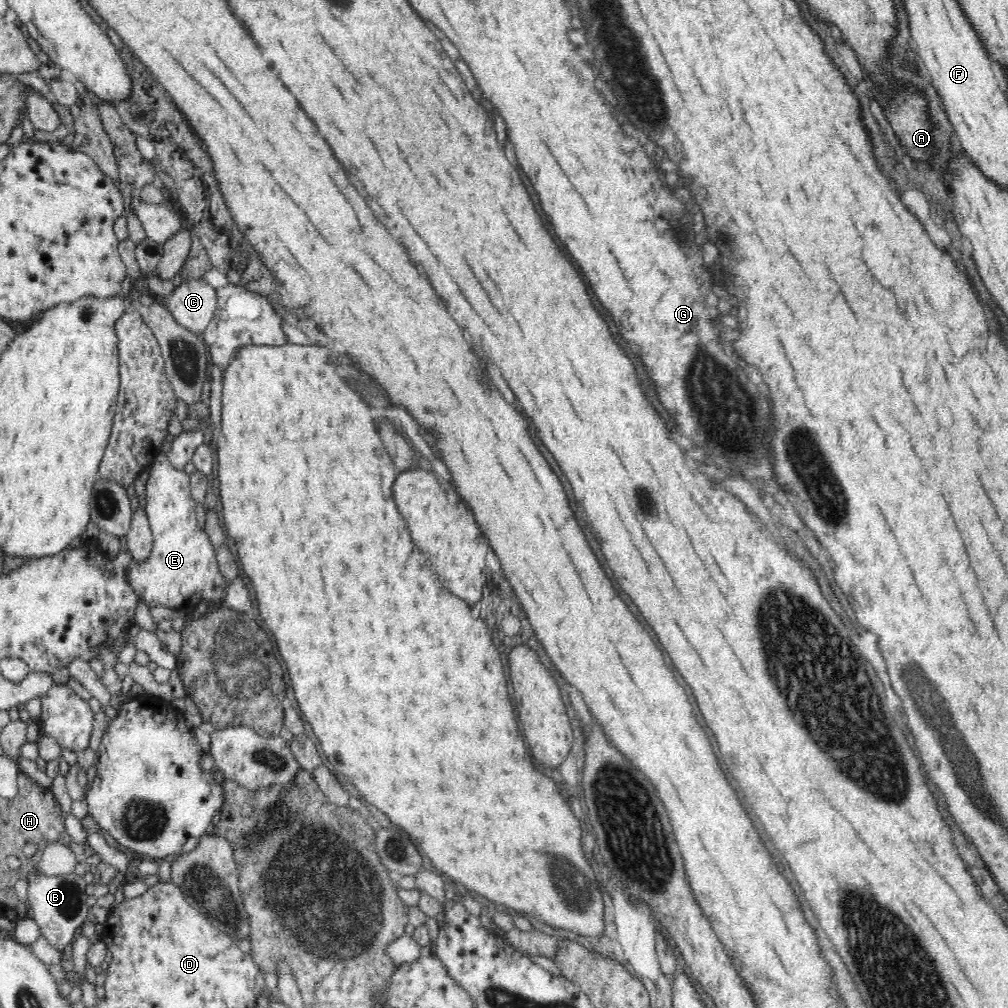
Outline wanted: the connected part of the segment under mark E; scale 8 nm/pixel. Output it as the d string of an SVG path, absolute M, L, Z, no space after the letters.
M160 453L151 464L150 476L146 480L146 507L153 534L152 552L142 561L134 561L130 568L129 582L138 598L143 598L146 605L166 606L177 610L182 615L192 611L201 600L214 601L223 598L227 582L220 573L217 554L205 531L200 529L196 518L196 503L190 494L189 478L185 471L178 470L168 462L167 453Z

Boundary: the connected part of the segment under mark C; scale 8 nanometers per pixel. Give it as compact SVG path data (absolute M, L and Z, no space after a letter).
M202 278L184 279L164 300L178 325L198 335L210 325L217 310L217 294Z

